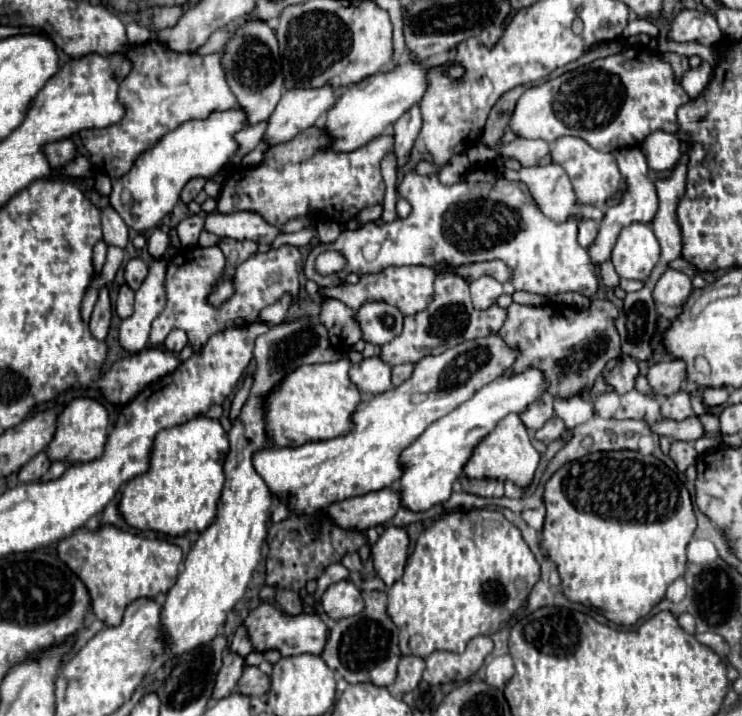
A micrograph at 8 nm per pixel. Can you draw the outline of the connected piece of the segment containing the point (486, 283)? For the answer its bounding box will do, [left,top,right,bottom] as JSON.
[471,276,503,310]

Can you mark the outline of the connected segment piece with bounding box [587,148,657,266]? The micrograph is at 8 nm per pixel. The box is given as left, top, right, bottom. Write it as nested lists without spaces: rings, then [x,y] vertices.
[[[623,148],[623,150],[615,152],[615,158],[617,158],[619,170],[621,170],[623,180],[625,180],[625,194],[623,194],[623,200],[617,206],[605,210],[605,218],[601,220],[601,230],[599,230],[595,242],[587,248],[589,258],[591,258],[591,262],[595,266],[597,264],[603,264],[605,260],[609,260],[611,248],[615,246],[615,240],[617,240],[619,232],[623,230],[623,226],[629,226],[631,222],[651,224],[655,220],[655,212],[657,212],[657,192],[655,192],[653,182],[647,176],[649,174],[649,168],[647,168],[647,162],[645,162],[643,152],[639,148]]]

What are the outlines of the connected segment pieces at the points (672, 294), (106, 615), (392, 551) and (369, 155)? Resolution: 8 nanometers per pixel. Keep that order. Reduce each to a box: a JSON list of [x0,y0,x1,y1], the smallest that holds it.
[[653,268,693,320],[57,526,181,626],[371,526,409,586],[217,128,393,226]]

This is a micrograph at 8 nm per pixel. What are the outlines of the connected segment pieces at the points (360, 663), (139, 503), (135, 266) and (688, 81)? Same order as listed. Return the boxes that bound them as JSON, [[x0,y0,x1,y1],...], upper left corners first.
[[321,590,401,686],[119,416,227,536],[125,258,149,290],[681,62,711,100]]

